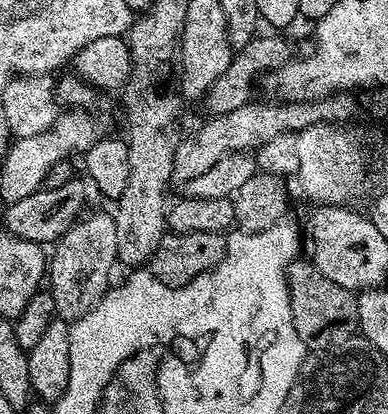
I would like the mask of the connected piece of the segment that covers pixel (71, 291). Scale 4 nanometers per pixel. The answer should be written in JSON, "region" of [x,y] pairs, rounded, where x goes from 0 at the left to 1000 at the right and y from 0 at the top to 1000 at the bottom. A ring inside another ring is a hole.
{"region":[[[278,507],[255,510],[247,519],[229,519],[191,539],[139,589],[137,604],[142,609],[134,604],[126,616],[126,700],[142,729],[142,758],[149,768],[175,775],[206,771],[219,756],[229,756],[229,746],[253,737],[260,717],[289,691],[286,652],[302,645],[307,621],[294,517]]]}

